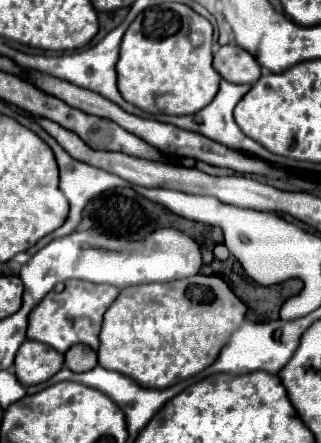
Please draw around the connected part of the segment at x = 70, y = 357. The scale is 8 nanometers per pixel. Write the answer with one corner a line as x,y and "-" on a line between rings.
75,344
65,352
65,366
73,372
87,372
97,366
97,352
83,344

